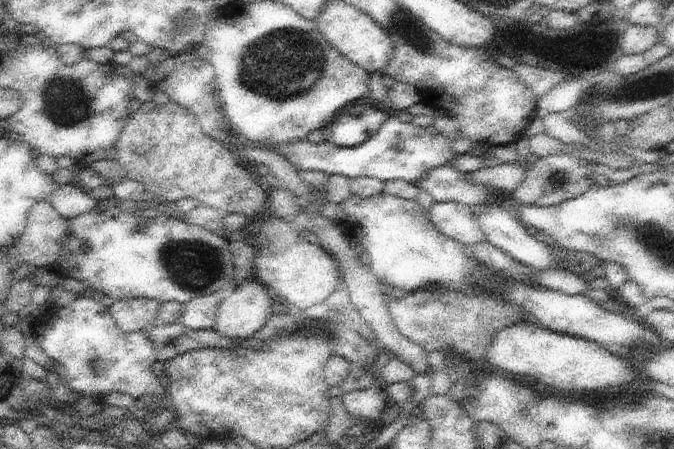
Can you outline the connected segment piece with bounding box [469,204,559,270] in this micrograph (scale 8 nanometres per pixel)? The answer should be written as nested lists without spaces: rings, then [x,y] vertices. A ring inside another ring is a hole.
[[[469,206],[473,218],[477,218],[477,224],[481,228],[481,232],[485,234],[485,242],[489,242],[495,248],[501,248],[503,254],[513,256],[517,262],[523,262],[527,266],[533,266],[537,270],[547,270],[547,268],[559,268],[557,258],[553,256],[553,252],[539,240],[535,240],[533,236],[527,234],[527,230],[523,228],[523,224],[515,218],[513,210],[509,206]]]

